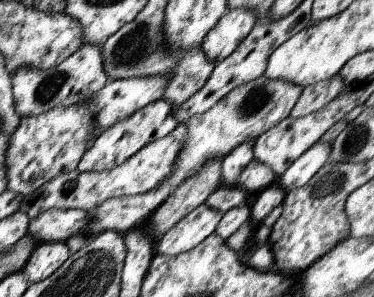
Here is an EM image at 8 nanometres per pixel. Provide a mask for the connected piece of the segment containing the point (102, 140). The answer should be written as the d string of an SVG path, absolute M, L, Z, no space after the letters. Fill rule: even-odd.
M160 99L138 109L131 117L114 123L95 137L91 147L86 149L85 155L78 163L77 169L80 172L104 172L120 166L148 143L169 135L177 127L179 123L172 115L173 109L171 103Z

